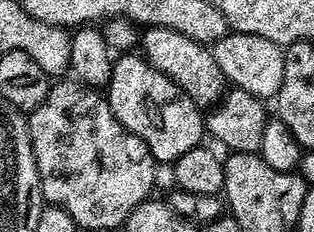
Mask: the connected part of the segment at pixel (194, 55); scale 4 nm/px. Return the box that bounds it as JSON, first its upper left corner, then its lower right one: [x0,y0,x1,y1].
[139,26,227,108]

